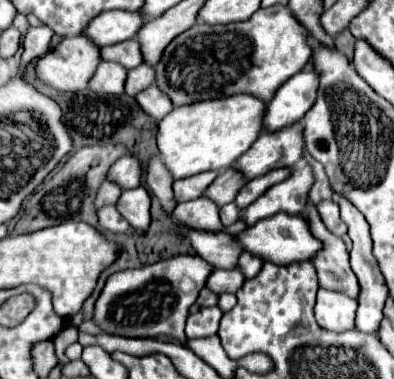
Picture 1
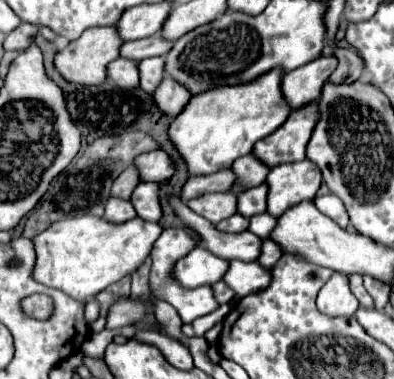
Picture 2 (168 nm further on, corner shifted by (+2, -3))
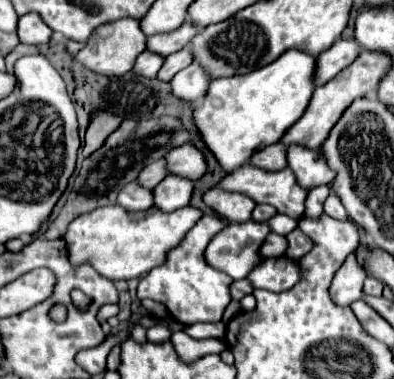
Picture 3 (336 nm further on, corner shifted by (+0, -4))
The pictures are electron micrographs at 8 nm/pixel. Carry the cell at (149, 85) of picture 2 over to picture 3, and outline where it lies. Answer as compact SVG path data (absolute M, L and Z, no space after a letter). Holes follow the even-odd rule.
M183 47L181 51L165 57L165 63L163 63L163 67L161 67L161 71L159 71L157 77L163 79L163 81L171 81L181 69L185 69L187 65L191 65L191 61L193 61L191 49L189 47Z

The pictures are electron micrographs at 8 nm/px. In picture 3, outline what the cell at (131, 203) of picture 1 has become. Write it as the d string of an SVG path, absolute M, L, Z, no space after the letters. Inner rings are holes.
M167 175L159 187L153 189L155 193L155 205L163 211L175 211L179 207L189 205L191 193L193 193L193 181L179 177L179 175Z

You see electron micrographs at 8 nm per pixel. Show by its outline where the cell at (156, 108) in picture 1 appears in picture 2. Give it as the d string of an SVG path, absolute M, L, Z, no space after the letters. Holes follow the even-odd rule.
M165 78L153 92L155 106L167 116L177 116L183 110L185 102L189 102L189 98L189 92L183 86L177 86L173 78Z

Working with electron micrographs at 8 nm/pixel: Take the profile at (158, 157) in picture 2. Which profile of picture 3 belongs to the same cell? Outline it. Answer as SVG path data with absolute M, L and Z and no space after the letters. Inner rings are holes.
M183 145L171 151L171 155L165 155L167 163L171 163L173 175L183 175L187 179L201 179L207 171L205 155L195 145Z

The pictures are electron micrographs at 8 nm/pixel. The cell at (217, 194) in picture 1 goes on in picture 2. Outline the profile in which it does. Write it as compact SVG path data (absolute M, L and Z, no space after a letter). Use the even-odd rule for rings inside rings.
M253 154L237 158L233 162L231 170L235 172L235 178L237 178L235 180L237 190L247 190L247 188L263 184L267 178L267 172L269 172L269 168L265 164L261 164Z

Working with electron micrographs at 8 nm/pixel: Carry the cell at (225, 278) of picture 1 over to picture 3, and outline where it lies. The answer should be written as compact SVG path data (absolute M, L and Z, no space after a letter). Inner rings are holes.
M273 257L263 259L255 271L247 277L255 289L267 289L267 291L287 291L295 287L301 281L301 265L299 259L289 257Z

